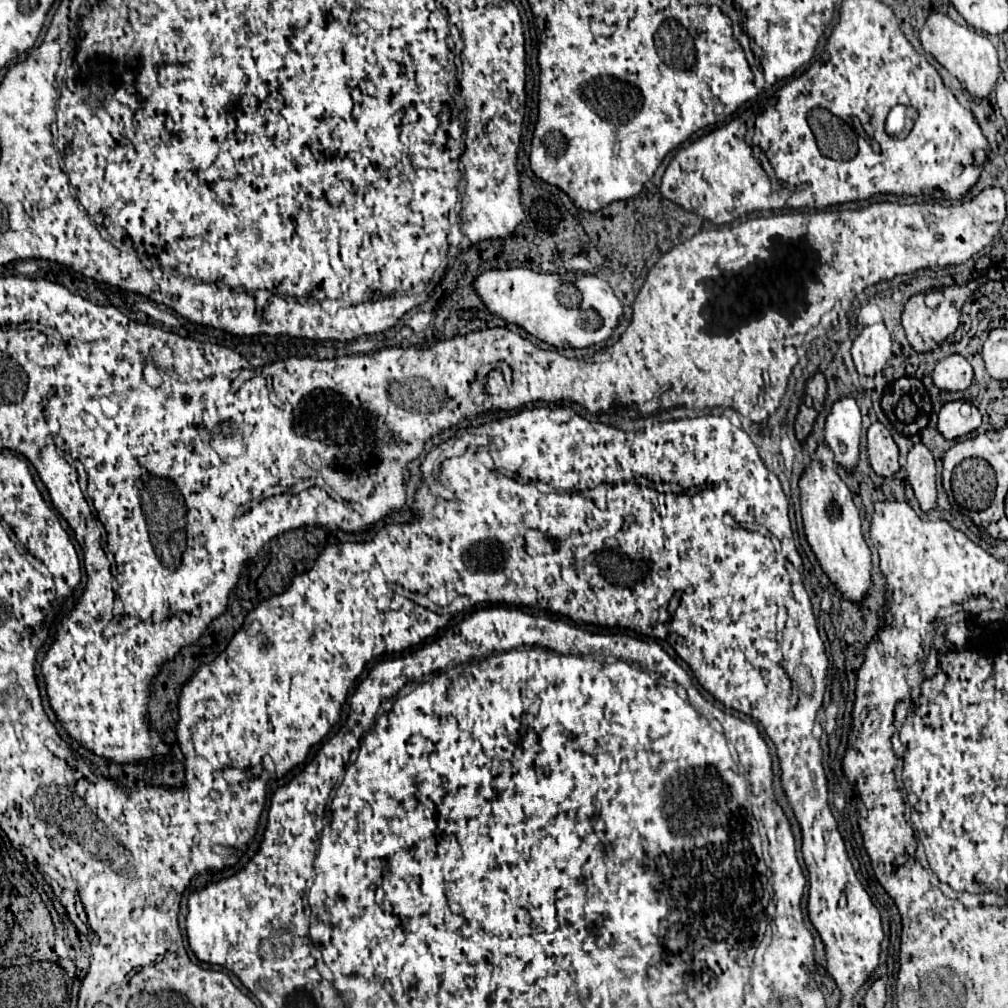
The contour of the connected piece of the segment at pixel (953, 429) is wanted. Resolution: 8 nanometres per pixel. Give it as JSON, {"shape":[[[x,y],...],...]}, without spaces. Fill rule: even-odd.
{"shape":[[[950,401],[938,415],[938,431],[944,439],[954,441],[976,431],[982,423],[980,411],[968,401]]]}

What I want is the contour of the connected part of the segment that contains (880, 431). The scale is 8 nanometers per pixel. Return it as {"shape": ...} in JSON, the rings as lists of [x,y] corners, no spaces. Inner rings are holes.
{"shape":[[[872,423],[868,429],[868,459],[880,477],[892,477],[900,469],[898,445],[882,423]]]}

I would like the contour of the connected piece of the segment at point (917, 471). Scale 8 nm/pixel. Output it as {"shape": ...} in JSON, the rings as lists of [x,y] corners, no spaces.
{"shape":[[[914,445],[912,451],[908,453],[908,481],[914,489],[914,495],[920,503],[920,509],[924,513],[930,513],[936,507],[936,467],[934,467],[934,457],[932,453],[922,445]]]}

